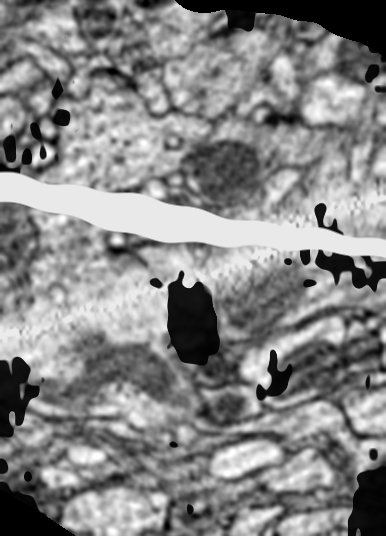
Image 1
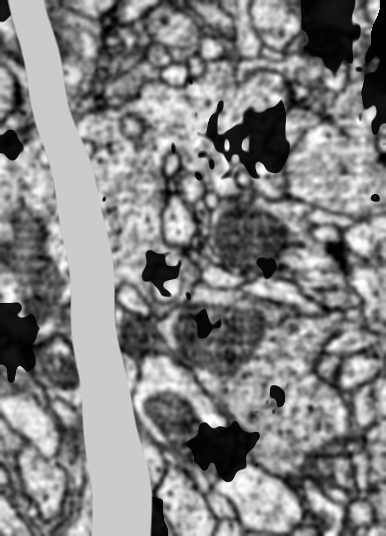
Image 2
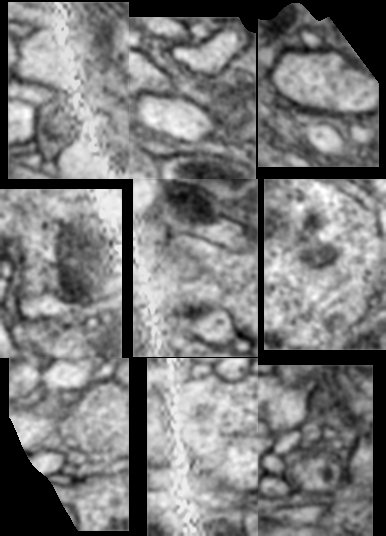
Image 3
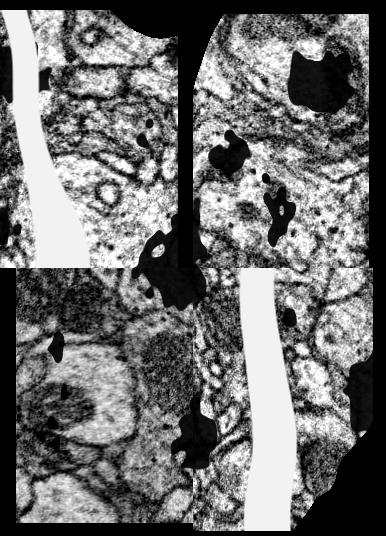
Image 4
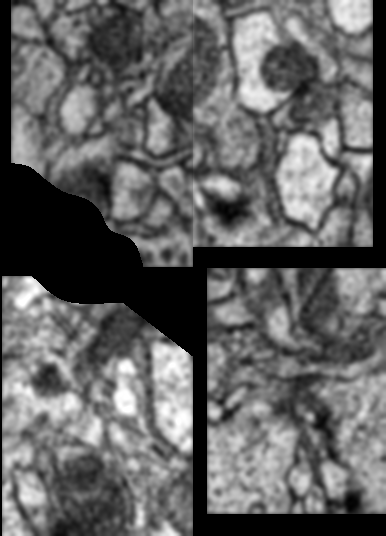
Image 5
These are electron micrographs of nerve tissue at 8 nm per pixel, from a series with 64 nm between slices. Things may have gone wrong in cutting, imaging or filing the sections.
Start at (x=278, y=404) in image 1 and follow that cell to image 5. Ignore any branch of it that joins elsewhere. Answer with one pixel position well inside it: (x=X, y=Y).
(x=270, y=70)

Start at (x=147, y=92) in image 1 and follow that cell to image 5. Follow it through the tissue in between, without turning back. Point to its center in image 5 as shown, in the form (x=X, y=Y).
(x=21, y=21)

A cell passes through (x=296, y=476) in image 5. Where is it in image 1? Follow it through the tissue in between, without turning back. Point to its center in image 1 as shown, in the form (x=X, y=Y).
(x=156, y=191)

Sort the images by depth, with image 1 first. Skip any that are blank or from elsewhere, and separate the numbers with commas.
1, 2, 3, 4, 5

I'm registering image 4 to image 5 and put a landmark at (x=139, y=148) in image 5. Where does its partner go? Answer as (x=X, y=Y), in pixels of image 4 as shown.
(x=223, y=434)

